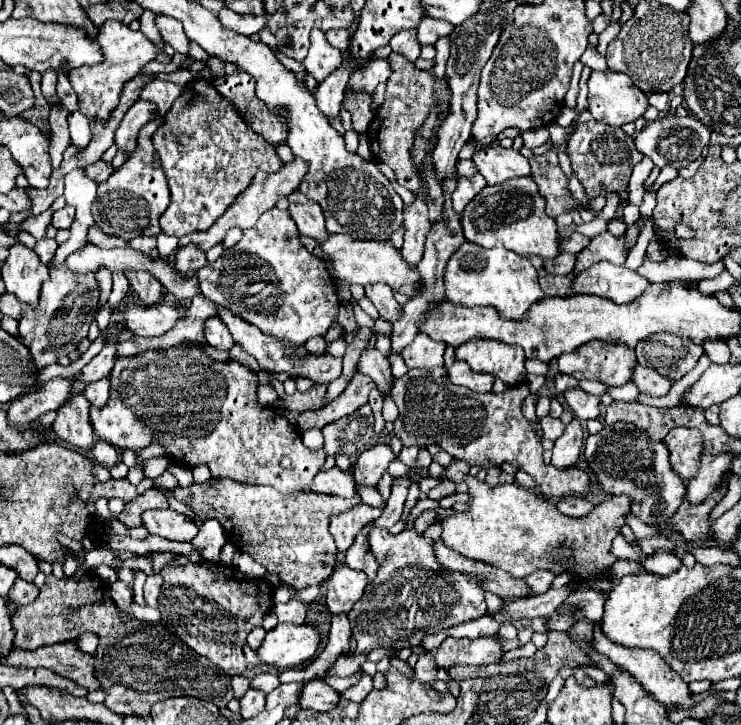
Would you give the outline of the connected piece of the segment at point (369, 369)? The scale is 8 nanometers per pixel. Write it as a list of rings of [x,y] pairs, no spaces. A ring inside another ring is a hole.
[[[376,348],[364,350],[364,356],[360,356],[358,362],[356,362],[356,368],[358,368],[362,374],[370,376],[370,378],[376,382],[376,386],[378,386],[380,392],[388,392],[388,390],[390,390],[390,384],[392,384],[392,380],[394,380],[394,378],[392,378],[392,370],[390,370],[390,362],[388,362],[388,358],[386,358],[382,352],[378,352]]]

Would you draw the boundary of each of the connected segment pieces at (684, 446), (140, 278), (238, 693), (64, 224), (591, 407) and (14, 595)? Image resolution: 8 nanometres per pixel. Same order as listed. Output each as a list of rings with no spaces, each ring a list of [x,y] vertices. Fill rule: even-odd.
[[[676,428],[664,438],[670,452],[670,464],[678,472],[684,484],[692,480],[700,470],[700,458],[704,452],[704,438],[694,428]]]
[[[124,270],[124,276],[128,278],[130,288],[136,292],[138,300],[144,302],[146,306],[162,300],[162,286],[152,274],[136,272],[136,270]]]
[[[242,675],[234,676],[230,680],[230,686],[236,699],[242,698],[250,687],[250,680]]]
[[[64,206],[62,210],[56,210],[56,214],[54,214],[54,218],[52,218],[52,226],[54,226],[56,230],[60,230],[60,228],[70,228],[70,224],[74,222],[74,212],[76,212],[74,206]]]
[[[568,388],[564,394],[566,406],[572,410],[576,420],[592,420],[600,414],[600,400],[592,394],[586,394],[580,388]]]
[[[18,578],[12,586],[12,590],[8,592],[8,602],[14,602],[14,604],[28,604],[28,602],[34,602],[38,596],[38,588],[32,584],[32,582],[24,582],[22,578]]]

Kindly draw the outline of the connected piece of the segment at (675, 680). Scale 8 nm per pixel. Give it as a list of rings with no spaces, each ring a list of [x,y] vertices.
[[[594,624],[594,638],[592,638],[592,648],[600,654],[604,654],[606,658],[610,658],[616,666],[624,668],[626,672],[630,672],[632,676],[636,676],[636,680],[654,694],[654,698],[660,704],[680,704],[682,708],[692,708],[692,694],[688,690],[688,684],[660,658],[660,654],[656,654],[656,650],[646,650],[646,648],[628,648],[628,646],[620,646],[614,644],[612,640],[608,640],[600,628],[600,624]]]

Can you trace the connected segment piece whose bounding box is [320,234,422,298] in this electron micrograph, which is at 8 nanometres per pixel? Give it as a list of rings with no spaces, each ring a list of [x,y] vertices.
[[[330,234],[326,242],[320,244],[322,250],[332,258],[336,278],[346,280],[348,284],[376,284],[388,282],[396,292],[414,298],[420,292],[422,278],[418,268],[412,268],[402,258],[400,250],[390,242],[374,242],[374,240],[354,240],[350,234]]]

